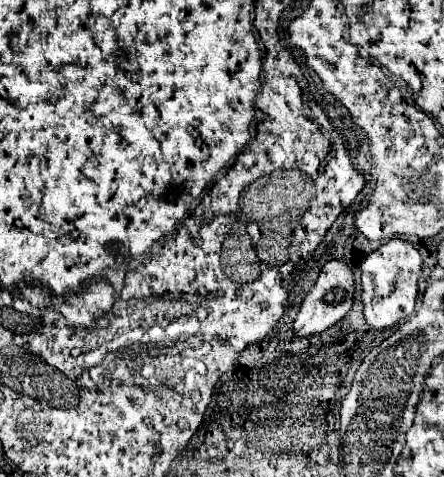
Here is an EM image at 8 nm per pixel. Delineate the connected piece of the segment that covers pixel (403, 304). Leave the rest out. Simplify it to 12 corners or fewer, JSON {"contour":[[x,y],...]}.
{"contour":[[394,238],[360,264],[364,318],[414,312],[422,254]]}

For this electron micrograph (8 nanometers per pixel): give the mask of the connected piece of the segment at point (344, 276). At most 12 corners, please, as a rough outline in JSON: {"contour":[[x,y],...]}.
{"contour":[[322,266],[292,324],[298,336],[334,326],[352,308],[354,270]]}

